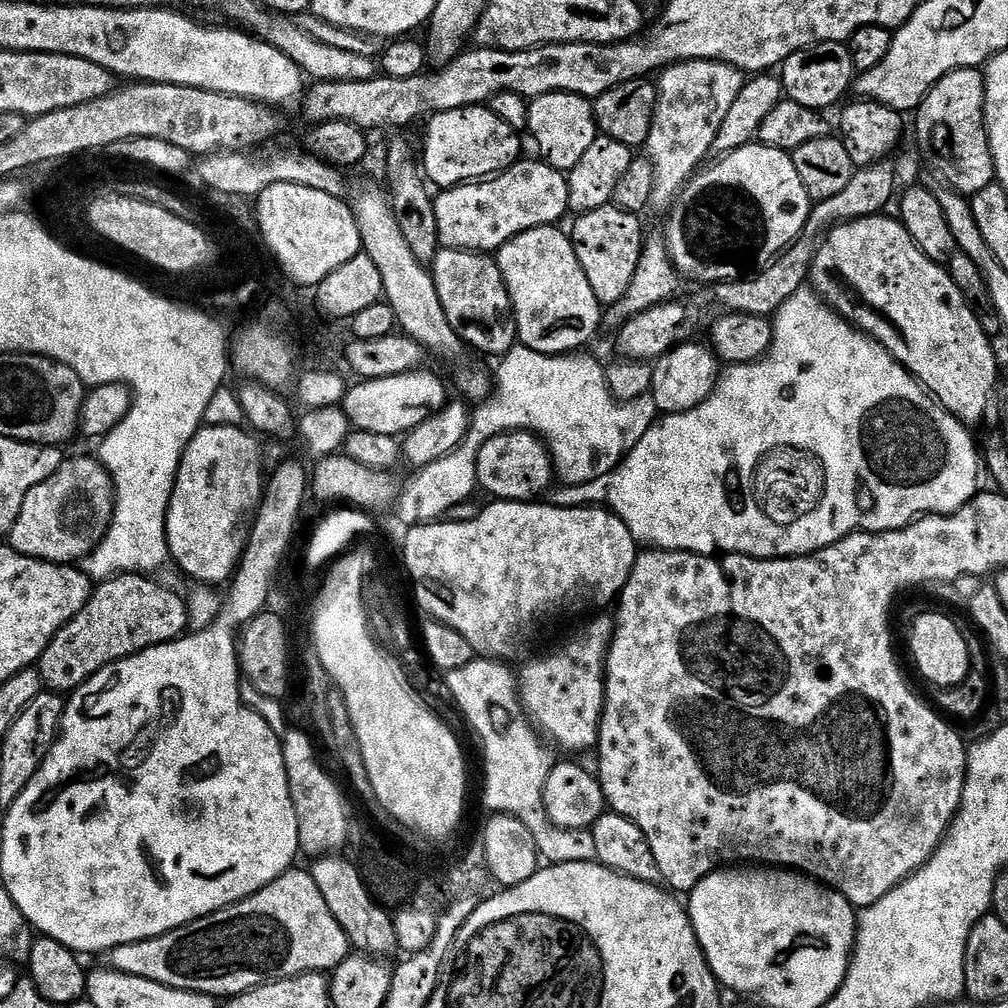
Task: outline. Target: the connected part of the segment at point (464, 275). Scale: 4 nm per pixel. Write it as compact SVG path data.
M441 247L430 265L430 271L442 302L442 310L465 345L473 344L480 352L507 354L513 351L512 343L515 345L518 337L512 303L500 268L491 255Z

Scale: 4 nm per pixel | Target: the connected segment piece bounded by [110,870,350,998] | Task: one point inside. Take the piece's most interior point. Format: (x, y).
(285, 929)

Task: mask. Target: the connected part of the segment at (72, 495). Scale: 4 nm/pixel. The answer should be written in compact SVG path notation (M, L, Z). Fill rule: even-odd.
M76 456L65 459L64 465L58 469L54 475L54 482L42 482L38 486L34 486L34 490L30 490L30 494L26 494L26 502L22 502L22 510L18 514L18 518L14 522L10 533L11 547L20 552L23 556L29 556L35 560L49 560L52 564L71 564L83 561L85 556L91 556L95 552L96 547L88 538L82 538L78 532L68 532L66 530L66 520L64 516L68 516L68 508L72 506L72 502L76 500L76 496L82 496L86 500L96 502L96 534L107 534L109 526L112 524L112 512L116 508L116 498L112 487L112 477L99 459L88 456Z

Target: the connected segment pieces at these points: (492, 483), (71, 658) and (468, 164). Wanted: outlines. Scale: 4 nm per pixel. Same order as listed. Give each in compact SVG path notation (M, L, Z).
M530 431L504 432L488 441L487 447L487 451L479 457L477 462L477 485L481 489L485 488L496 500L532 502L543 497L540 495L551 486L552 476L554 480L554 465L544 441L539 436Z
M121 574L105 580L93 591L88 604L61 628L38 661L40 676L51 691L71 694L98 670L147 648L168 644L185 635L190 608L176 592L155 584L144 574Z
M473 106L437 112L427 124L422 171L427 183L432 186L437 184L437 189L447 190L460 184L491 178L503 172L505 168L511 168L521 159L518 132L503 118L496 116L491 107Z

